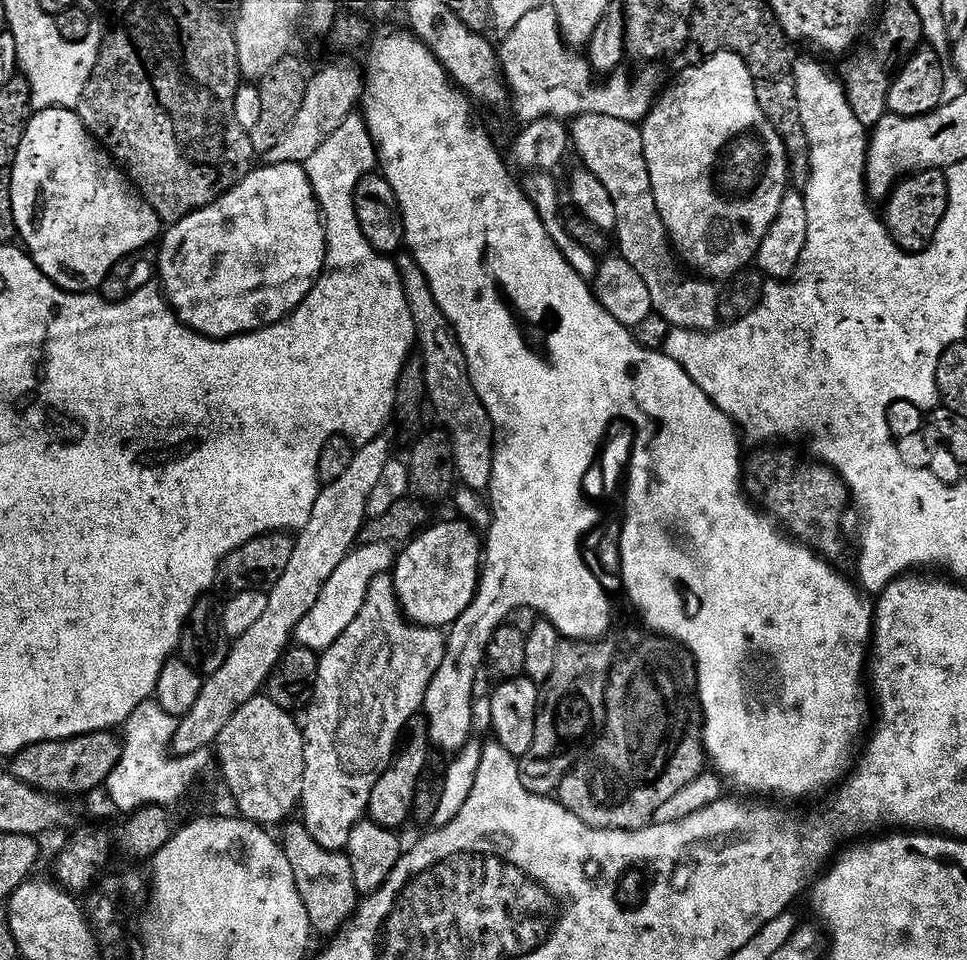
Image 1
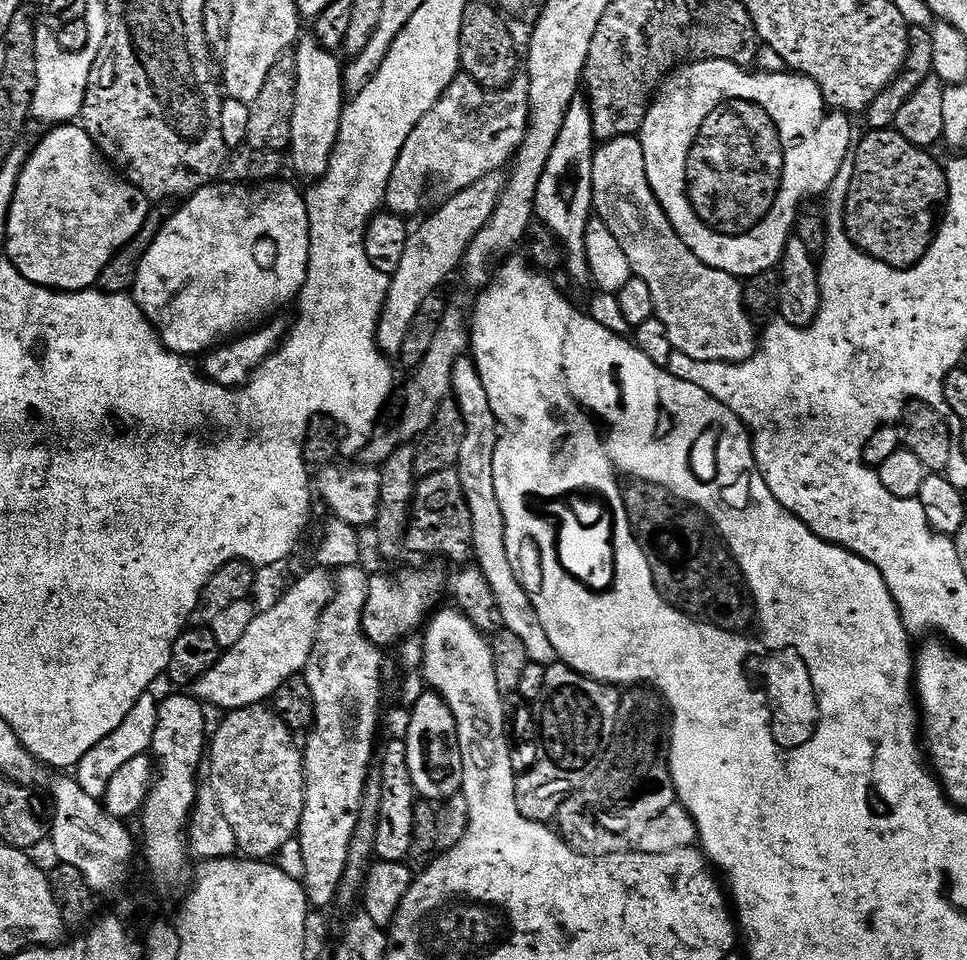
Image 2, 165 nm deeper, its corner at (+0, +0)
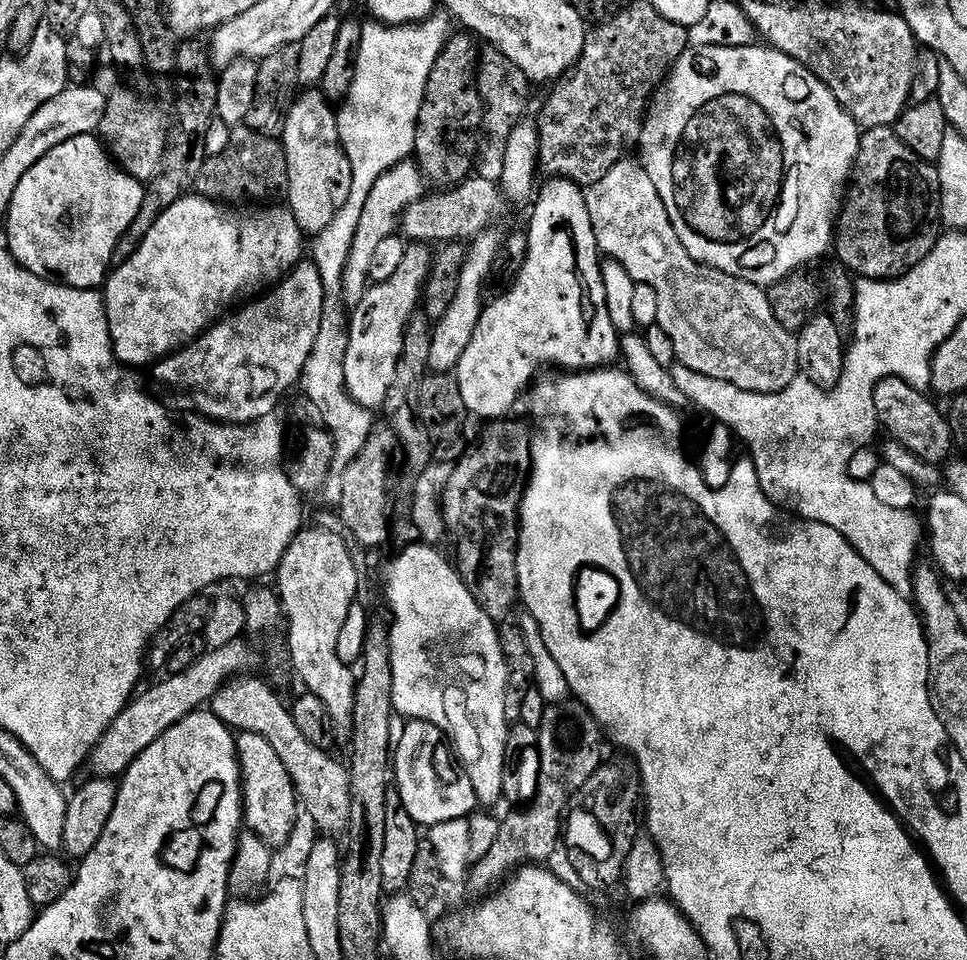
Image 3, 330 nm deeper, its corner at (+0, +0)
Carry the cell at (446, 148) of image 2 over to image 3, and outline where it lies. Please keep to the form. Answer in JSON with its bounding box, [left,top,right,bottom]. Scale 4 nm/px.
[344,158,426,306]

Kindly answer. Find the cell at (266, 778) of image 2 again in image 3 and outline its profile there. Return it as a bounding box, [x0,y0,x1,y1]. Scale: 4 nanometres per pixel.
[237,732,298,850]

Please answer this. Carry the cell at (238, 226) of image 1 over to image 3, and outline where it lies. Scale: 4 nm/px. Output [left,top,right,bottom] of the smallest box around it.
[102,194,306,370]

